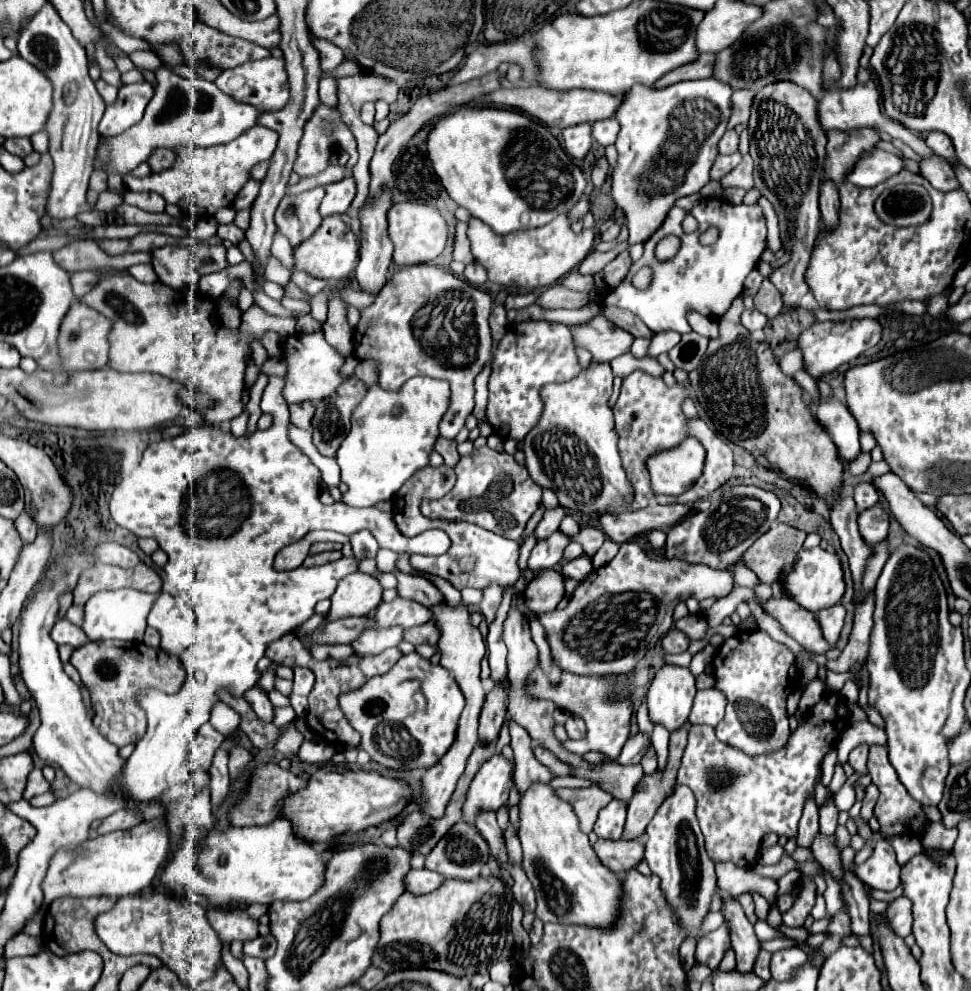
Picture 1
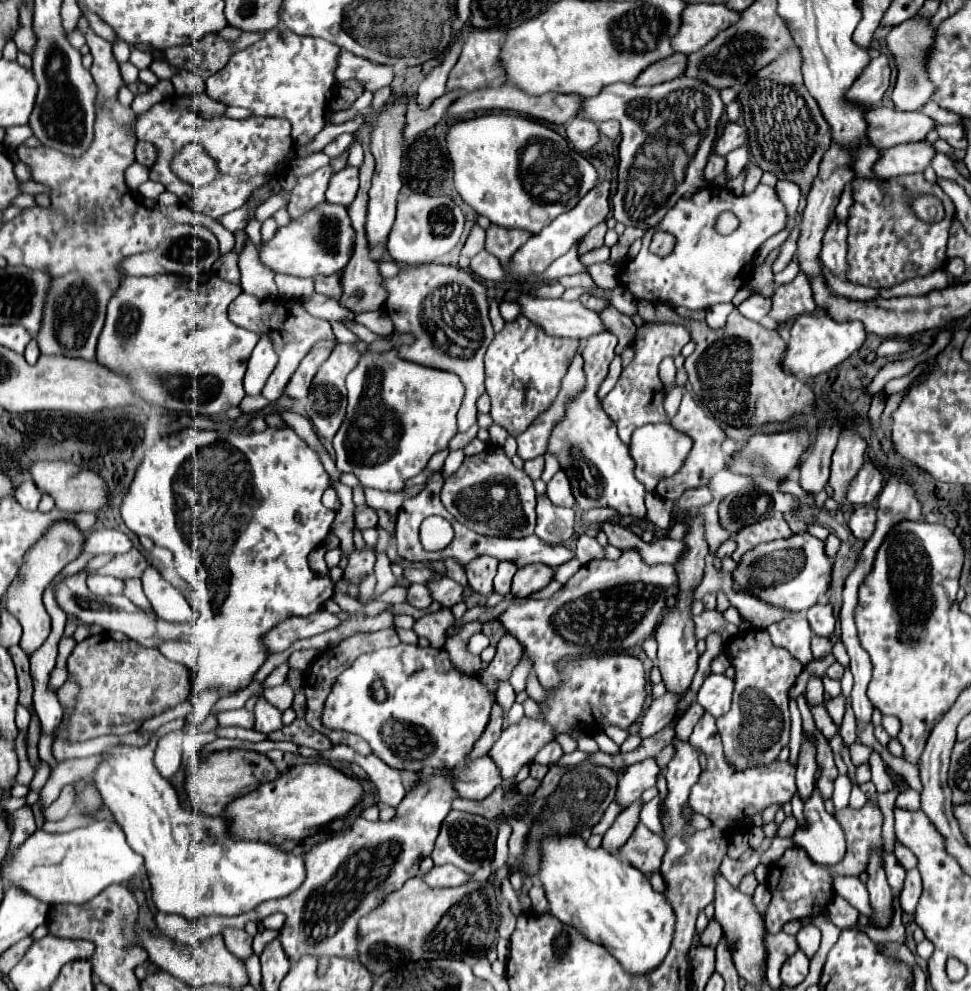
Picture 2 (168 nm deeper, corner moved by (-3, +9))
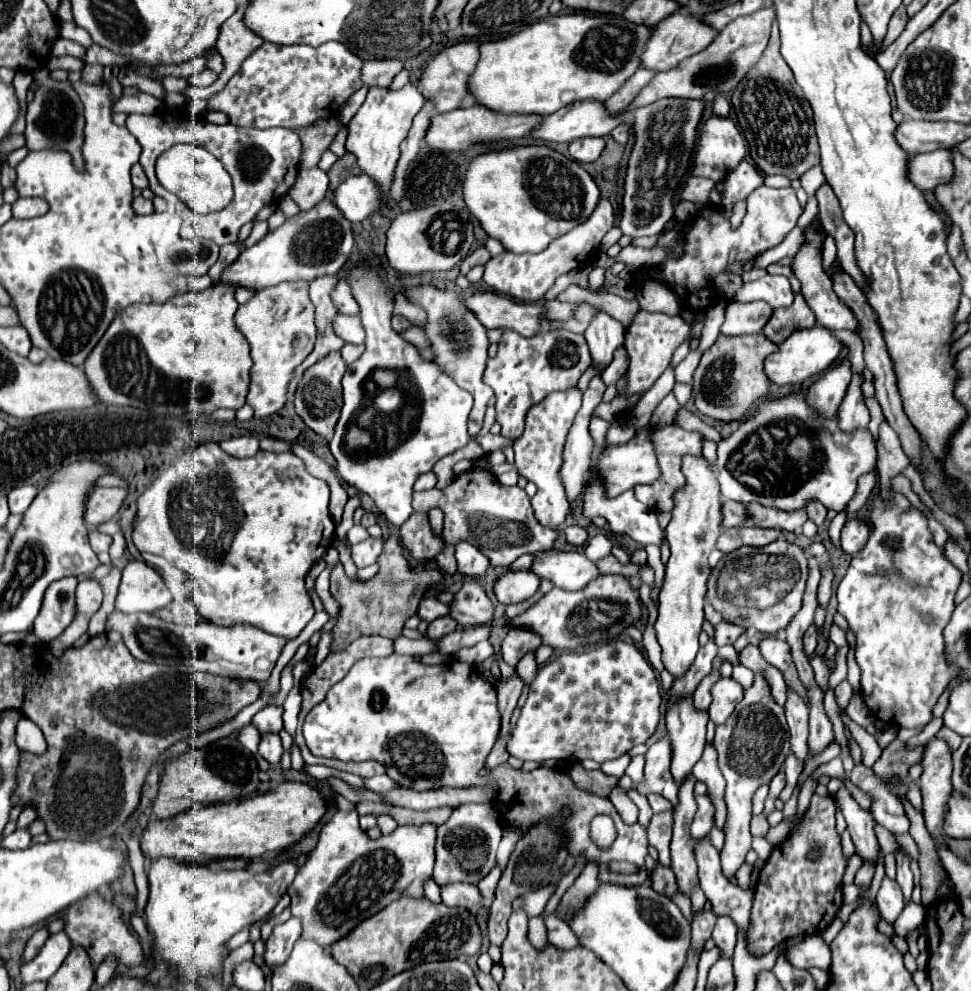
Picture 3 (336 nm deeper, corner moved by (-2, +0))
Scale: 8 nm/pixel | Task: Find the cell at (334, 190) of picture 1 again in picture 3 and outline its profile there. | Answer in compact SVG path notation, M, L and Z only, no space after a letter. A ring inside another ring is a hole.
M368 175L348 177L332 193L332 201L350 223L362 223L380 203L382 195Z

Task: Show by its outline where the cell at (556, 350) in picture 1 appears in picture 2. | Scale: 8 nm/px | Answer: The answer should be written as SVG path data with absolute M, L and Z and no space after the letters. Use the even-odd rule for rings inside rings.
M523 316L507 322L505 328L495 334L485 354L485 386L491 396L491 416L495 424L503 426L511 436L523 434L527 426L555 400L561 378L577 348L579 340L547 336L543 330L531 326Z

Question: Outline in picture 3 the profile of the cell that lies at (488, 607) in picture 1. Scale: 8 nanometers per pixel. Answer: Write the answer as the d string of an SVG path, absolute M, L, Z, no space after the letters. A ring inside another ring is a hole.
M466 541L458 543L456 561L458 561L458 571L470 579L480 579L490 567L490 561L474 545Z

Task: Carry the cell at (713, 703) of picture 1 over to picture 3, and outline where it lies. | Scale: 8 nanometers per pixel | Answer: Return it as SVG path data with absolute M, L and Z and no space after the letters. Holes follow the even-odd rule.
M732 677L718 679L710 693L712 693L712 705L708 709L708 715L716 725L720 725L730 717L736 703L742 699L742 687Z

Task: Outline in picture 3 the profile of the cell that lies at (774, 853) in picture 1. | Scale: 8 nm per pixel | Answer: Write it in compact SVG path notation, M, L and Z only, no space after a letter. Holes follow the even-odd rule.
M756 815L752 819L752 835L754 837L766 837L768 829L770 829L770 825L768 825L768 821L766 821L764 815Z

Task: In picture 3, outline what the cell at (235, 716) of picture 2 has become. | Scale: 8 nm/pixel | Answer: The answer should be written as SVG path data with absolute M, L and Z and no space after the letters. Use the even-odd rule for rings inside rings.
M248 723L246 727L242 727L238 731L236 739L242 743L242 747L246 747L252 753L256 753L256 747L258 747L258 741L260 741L260 733L258 733L258 729L252 723Z

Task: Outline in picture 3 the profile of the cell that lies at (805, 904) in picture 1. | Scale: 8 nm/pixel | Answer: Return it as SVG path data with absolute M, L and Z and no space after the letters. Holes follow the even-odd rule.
M814 795L800 829L776 845L764 863L754 889L752 929L748 941L750 951L756 955L772 951L772 947L786 939L820 933L834 921L838 909L842 907L842 877L848 867L848 857L842 851L842 839L836 831L834 813L836 803L830 795ZM816 843L822 845L824 855L820 861L810 863L806 855Z

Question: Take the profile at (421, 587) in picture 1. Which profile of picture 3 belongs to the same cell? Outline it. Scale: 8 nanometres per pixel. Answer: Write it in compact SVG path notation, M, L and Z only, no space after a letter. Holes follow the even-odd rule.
M478 581L464 583L450 603L450 617L460 625L484 625L492 621L492 615L494 607Z

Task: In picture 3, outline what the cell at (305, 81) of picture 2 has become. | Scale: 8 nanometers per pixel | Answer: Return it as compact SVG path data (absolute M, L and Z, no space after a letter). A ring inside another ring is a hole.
M336 41L320 47L264 43L242 63L226 87L206 101L208 111L222 111L230 117L230 123L240 127L306 129L318 119L332 117L362 87L362 65L364 61L360 57Z

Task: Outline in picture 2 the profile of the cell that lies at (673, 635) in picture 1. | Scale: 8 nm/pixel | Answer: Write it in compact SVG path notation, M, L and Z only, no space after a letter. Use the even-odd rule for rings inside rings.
M705 610L701 616L695 616L695 636L707 638L713 632L721 632L725 628L725 618L717 610Z

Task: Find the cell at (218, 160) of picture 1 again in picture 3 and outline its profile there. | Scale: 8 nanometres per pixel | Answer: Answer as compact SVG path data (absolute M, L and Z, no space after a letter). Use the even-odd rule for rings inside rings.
M130 113L126 119L128 131L138 139L142 145L142 155L140 155L140 165L144 167L150 189L154 195L164 197L168 203L176 203L176 211L182 213L182 237L188 237L192 241L200 239L210 239L218 245L228 245L236 243L238 231L244 223L252 221L254 215L264 207L276 203L280 197L288 193L288 189L294 185L296 175L298 175L298 163L302 155L302 145L300 137L294 131L286 131L280 127L258 131L258 129L242 129L234 127L232 123L226 125L216 125L208 123L202 118L187 119L182 118L177 113L154 113L154 115L140 115L140 113ZM176 143L192 143L192 145L206 145L206 149L222 161L224 169L230 173L234 181L234 199L228 207L222 211L210 213L210 215L194 215L190 207L186 207L182 201L178 201L176 195L170 195L160 183L156 183L154 175L154 163L156 159L170 149Z

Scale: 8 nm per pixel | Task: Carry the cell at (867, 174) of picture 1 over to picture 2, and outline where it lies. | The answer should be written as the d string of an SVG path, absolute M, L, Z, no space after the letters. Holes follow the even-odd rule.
M927 140L915 144L899 144L881 152L879 162L875 164L875 174L879 174L881 178L895 178L923 172L931 164L935 154L937 150Z

